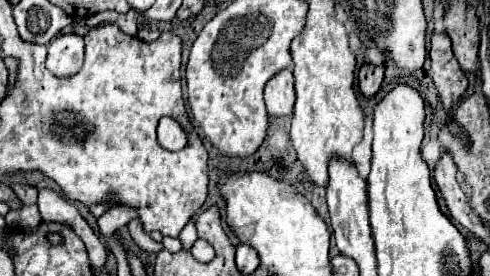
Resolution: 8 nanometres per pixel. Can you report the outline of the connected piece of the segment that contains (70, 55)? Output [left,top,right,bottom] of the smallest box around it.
[46,34,84,76]

